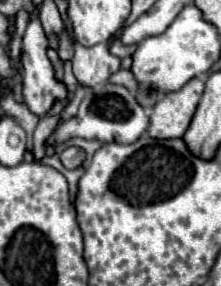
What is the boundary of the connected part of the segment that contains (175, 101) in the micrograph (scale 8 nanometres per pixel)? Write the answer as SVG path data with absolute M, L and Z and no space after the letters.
M192 78L178 92L170 92L158 98L150 114L148 136L158 140L182 138L186 128L190 126L194 110L202 98L202 92L204 92L204 80Z

